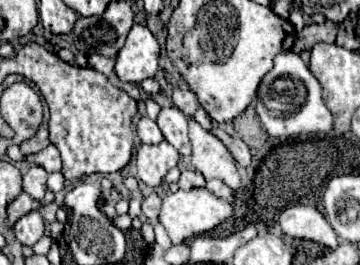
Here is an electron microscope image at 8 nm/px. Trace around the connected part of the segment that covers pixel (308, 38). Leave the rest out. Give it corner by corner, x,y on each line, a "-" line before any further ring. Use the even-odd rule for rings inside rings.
324,21
324,23
312,23
306,25
300,33
296,34
294,53
302,53
302,51
310,51
316,43
324,41
324,43
334,43
336,41
336,33
338,33
338,23
334,21

